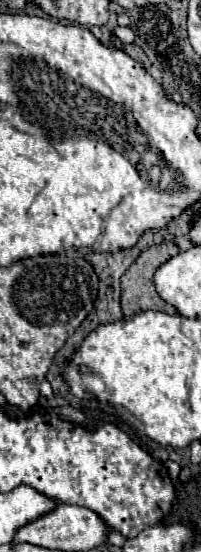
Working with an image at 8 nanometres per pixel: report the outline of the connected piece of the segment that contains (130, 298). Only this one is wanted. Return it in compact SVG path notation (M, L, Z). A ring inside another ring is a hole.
M158 244L144 250L136 262L122 276L122 312L124 316L132 316L140 310L162 310L168 314L176 314L178 310L164 302L154 288L152 276L154 272L178 254L180 248L174 244Z

